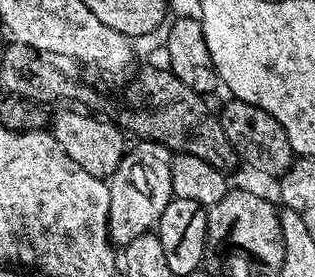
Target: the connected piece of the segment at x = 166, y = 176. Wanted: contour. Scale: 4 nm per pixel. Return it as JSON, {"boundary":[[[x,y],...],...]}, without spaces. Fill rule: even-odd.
{"boundary":[[[140,140],[124,153],[118,170],[107,181],[110,194],[108,236],[117,249],[124,249],[134,238],[153,231],[162,218],[162,210],[174,199],[170,186],[170,166],[174,153],[153,140]]]}

